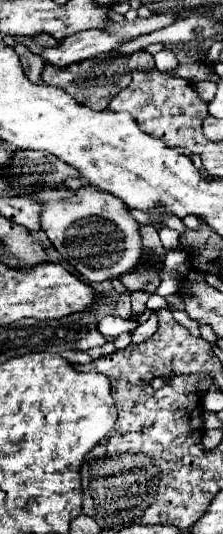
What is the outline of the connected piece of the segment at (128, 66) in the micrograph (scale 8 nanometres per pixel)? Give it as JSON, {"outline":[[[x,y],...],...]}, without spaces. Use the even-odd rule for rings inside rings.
{"outline":[[[109,52],[109,56],[97,56],[97,58],[89,58],[77,64],[71,64],[69,68],[57,68],[51,64],[45,64],[43,68],[43,82],[49,86],[57,86],[61,90],[65,90],[69,96],[73,96],[81,106],[85,108],[93,108],[93,110],[105,110],[109,100],[113,96],[117,96],[123,88],[129,86],[131,82],[131,72],[137,68],[135,64],[151,64],[153,66],[153,58],[143,60],[141,56],[145,56],[143,52],[137,54],[117,54],[117,52]]]}

